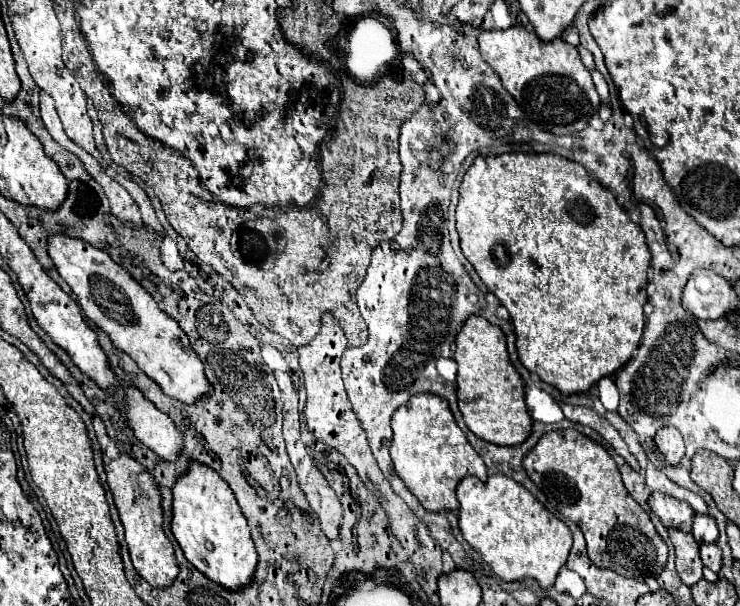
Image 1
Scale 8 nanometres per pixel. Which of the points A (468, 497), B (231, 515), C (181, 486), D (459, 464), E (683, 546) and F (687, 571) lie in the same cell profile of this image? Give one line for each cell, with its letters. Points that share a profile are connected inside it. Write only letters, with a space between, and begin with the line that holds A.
A
B C
D
E F

